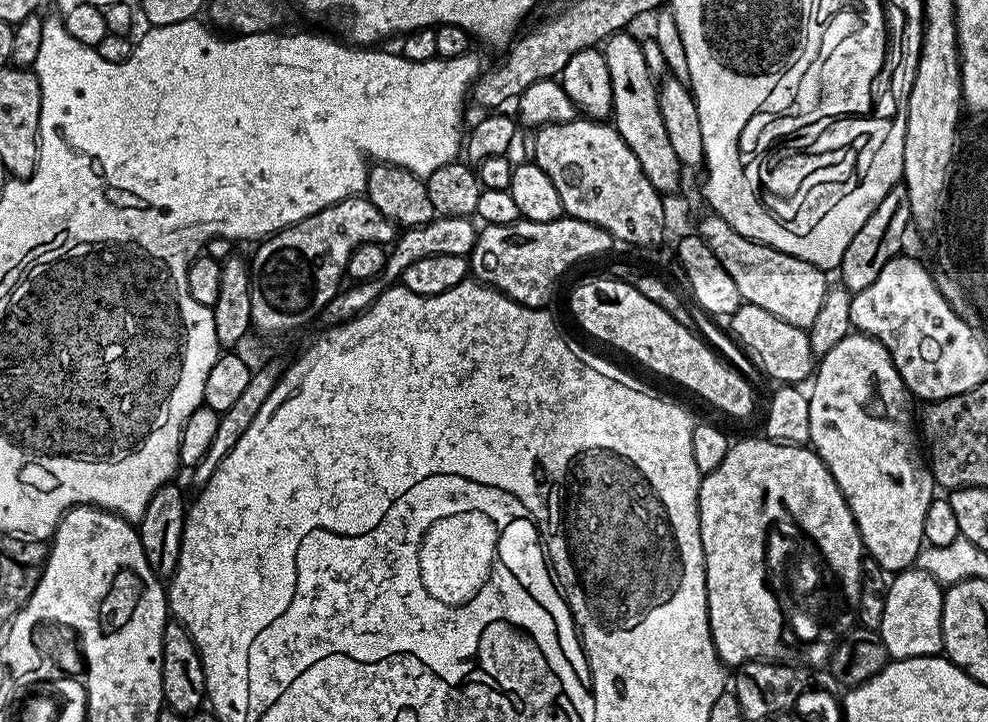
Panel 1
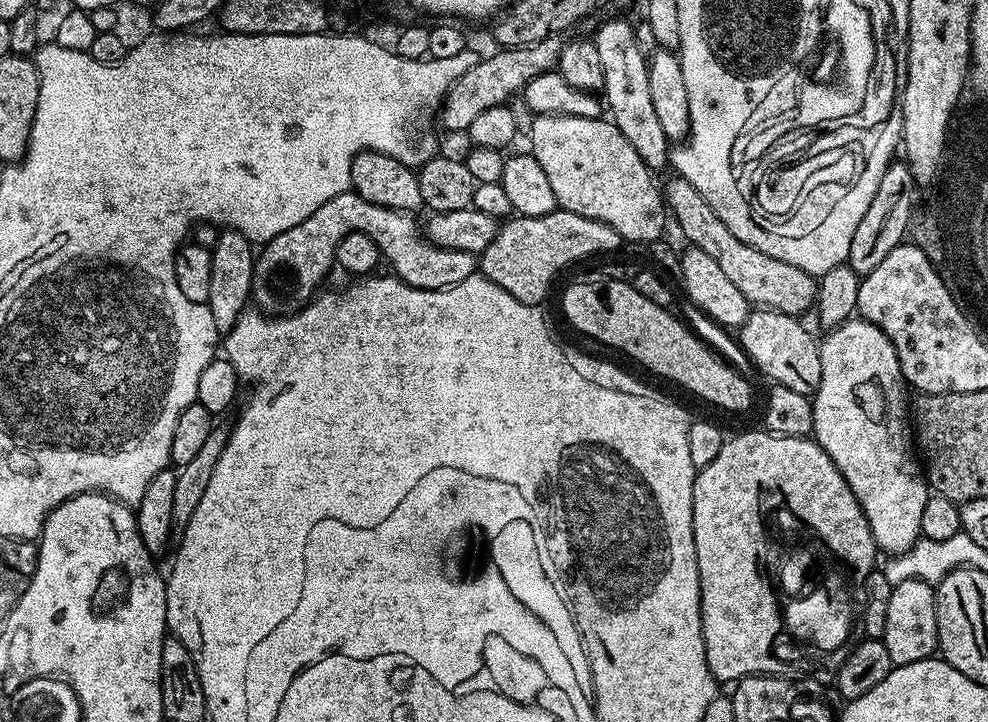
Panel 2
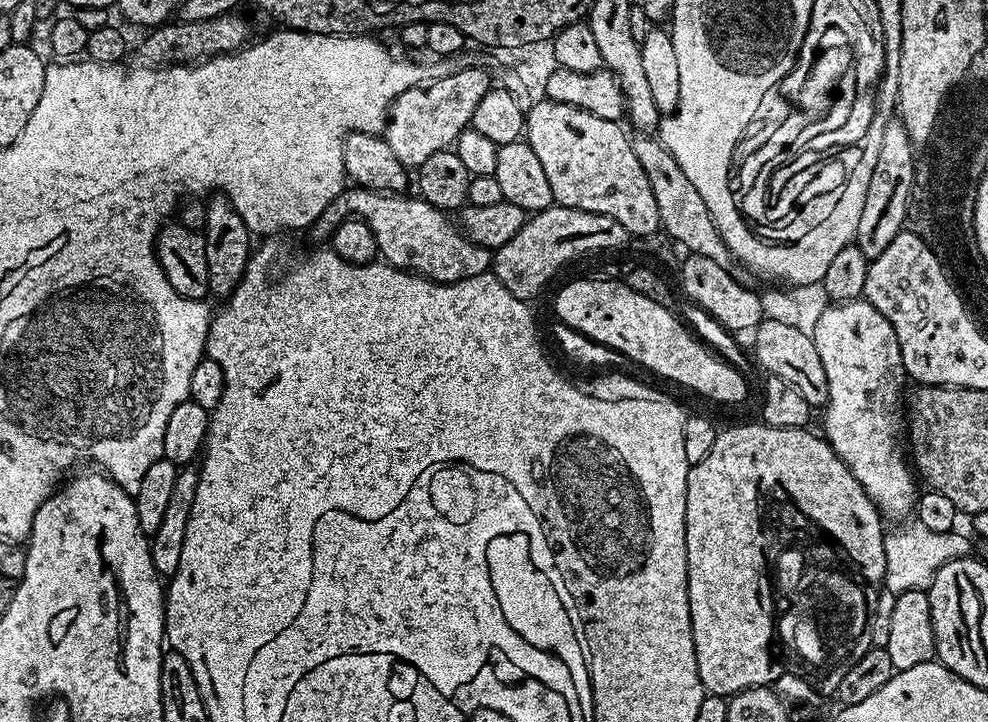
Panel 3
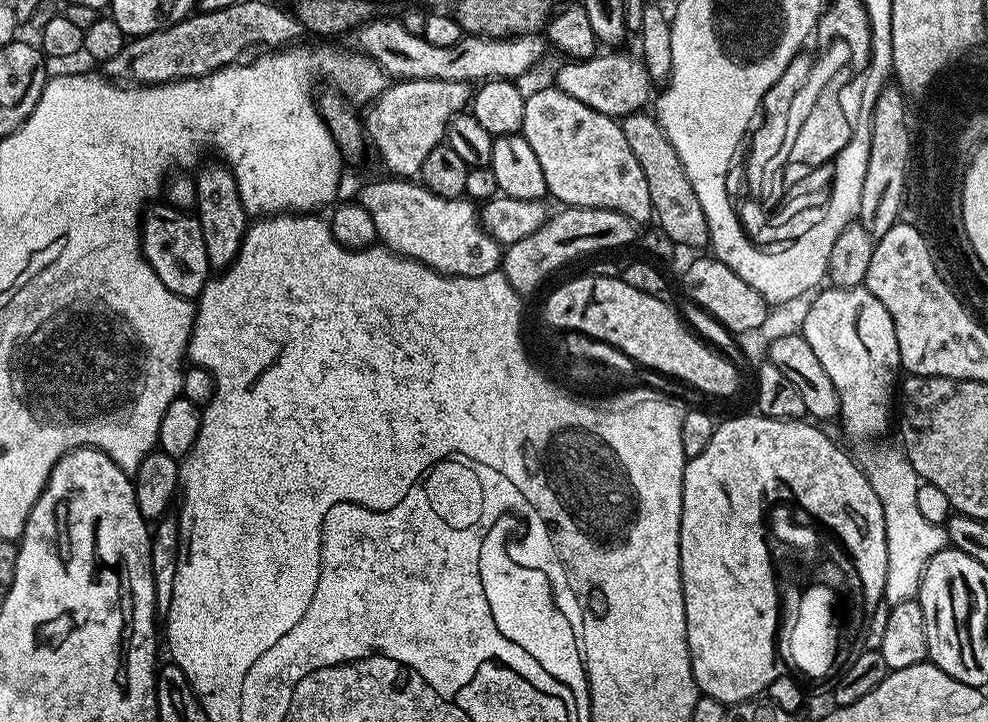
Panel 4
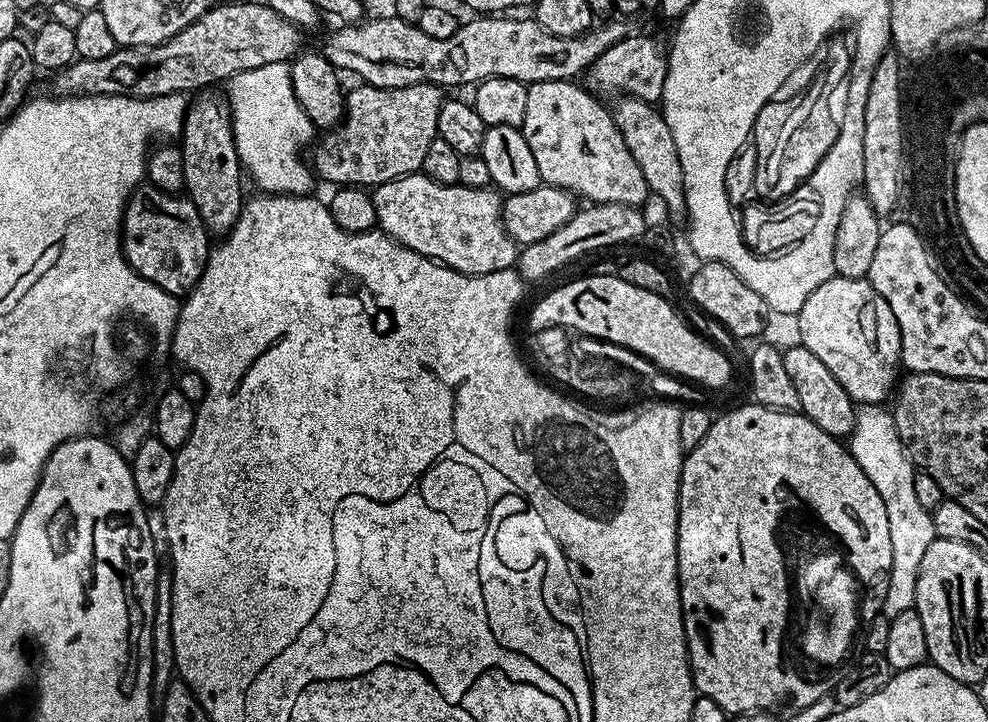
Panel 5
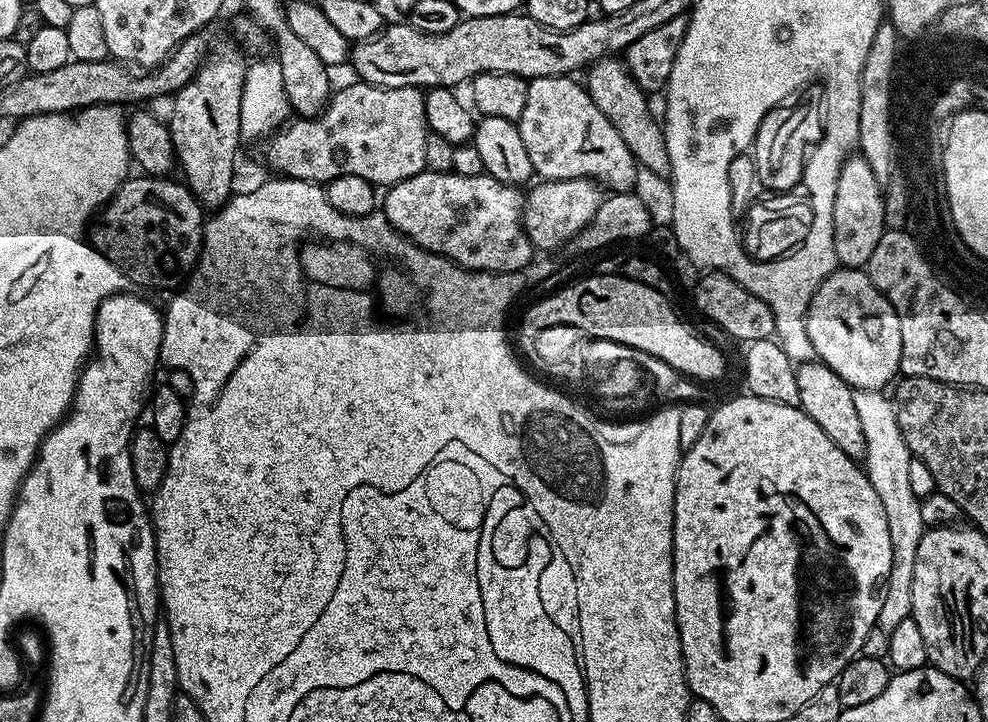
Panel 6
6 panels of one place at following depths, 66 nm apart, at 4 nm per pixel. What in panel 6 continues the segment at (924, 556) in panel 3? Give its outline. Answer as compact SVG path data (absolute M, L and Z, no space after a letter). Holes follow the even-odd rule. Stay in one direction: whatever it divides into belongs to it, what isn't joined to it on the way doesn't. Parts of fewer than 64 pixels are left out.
M856 390L854 406L858 410L858 419L862 422L862 431L866 434L866 454L862 464L868 473L870 486L874 486L874 494L878 494L878 499L882 501L882 510L886 510L886 526L890 526L892 565L882 610L876 619L879 628L890 633L896 629L898 622L907 620L912 615L914 558L918 554L918 542L924 537L926 525L922 522L921 497L910 490L910 462L914 457L902 438L902 430L898 430L896 405L884 395L880 390Z

